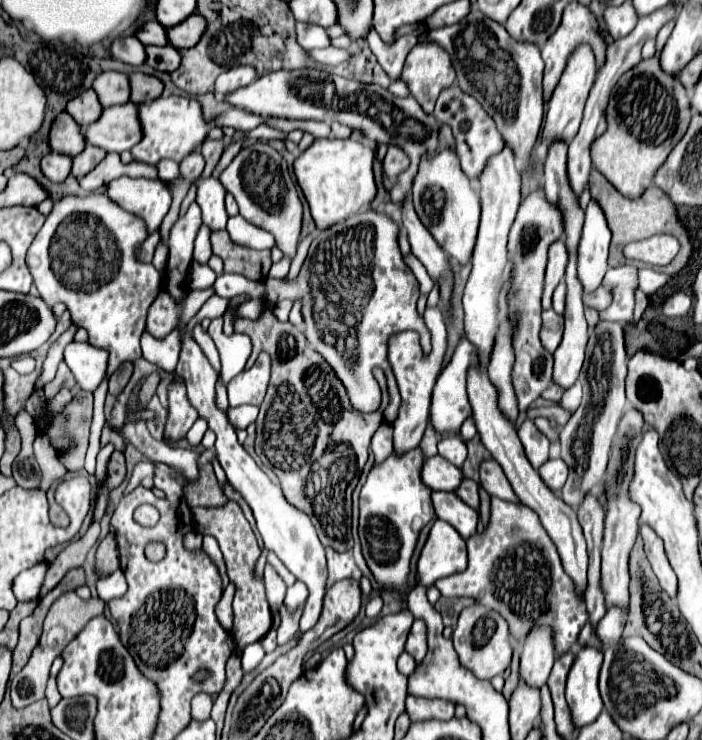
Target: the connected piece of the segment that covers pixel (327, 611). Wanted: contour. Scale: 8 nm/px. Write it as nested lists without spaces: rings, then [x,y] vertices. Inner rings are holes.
[[[353,578],[335,582],[329,588],[327,596],[325,596],[323,614],[321,614],[319,622],[309,632],[305,632],[303,638],[297,642],[297,646],[293,648],[297,656],[303,656],[301,658],[301,670],[303,670],[305,654],[309,650],[319,648],[333,634],[337,634],[339,630],[349,626],[357,618],[359,610],[361,610],[361,588],[359,588],[359,582],[353,580]]]

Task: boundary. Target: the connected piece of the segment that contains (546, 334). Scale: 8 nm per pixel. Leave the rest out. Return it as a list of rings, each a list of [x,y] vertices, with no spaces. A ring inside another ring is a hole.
[[[553,308],[543,312],[543,328],[541,328],[541,342],[549,352],[555,352],[563,338],[563,316],[557,314]]]

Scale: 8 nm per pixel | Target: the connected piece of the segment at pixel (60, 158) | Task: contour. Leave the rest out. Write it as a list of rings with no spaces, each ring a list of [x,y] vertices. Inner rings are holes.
[[[51,152],[51,154],[43,156],[41,170],[51,182],[63,182],[71,174],[71,158],[65,154]]]

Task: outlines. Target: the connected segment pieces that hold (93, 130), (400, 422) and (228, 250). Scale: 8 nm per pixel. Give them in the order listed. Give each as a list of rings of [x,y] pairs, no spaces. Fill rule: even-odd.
[[[127,102],[127,104],[121,104],[121,106],[105,108],[105,114],[101,114],[101,118],[97,122],[93,122],[93,126],[89,126],[85,130],[85,138],[87,138],[87,144],[99,146],[105,152],[131,150],[135,144],[139,144],[143,140],[143,126],[141,126],[141,120],[139,120],[137,104]]]
[[[438,306],[426,307],[423,318],[429,332],[431,332],[431,344],[433,344],[431,354],[425,360],[421,360],[419,364],[415,364],[415,366],[395,366],[395,362],[393,362],[393,372],[395,372],[397,384],[399,384],[399,392],[401,392],[399,416],[393,422],[393,428],[395,428],[393,442],[395,442],[395,452],[399,452],[399,454],[405,452],[405,450],[411,450],[413,446],[419,446],[419,442],[421,442],[421,436],[423,436],[423,432],[427,428],[427,420],[429,420],[431,392],[433,392],[433,388],[437,384],[437,378],[439,378],[439,374],[443,370],[443,360],[445,360],[447,328],[442,310]]]
[[[227,230],[213,232],[211,246],[213,246],[213,254],[223,258],[225,264],[223,272],[235,272],[251,280],[261,280],[267,276],[271,268],[269,250],[253,250],[247,246],[239,246],[229,238]]]

